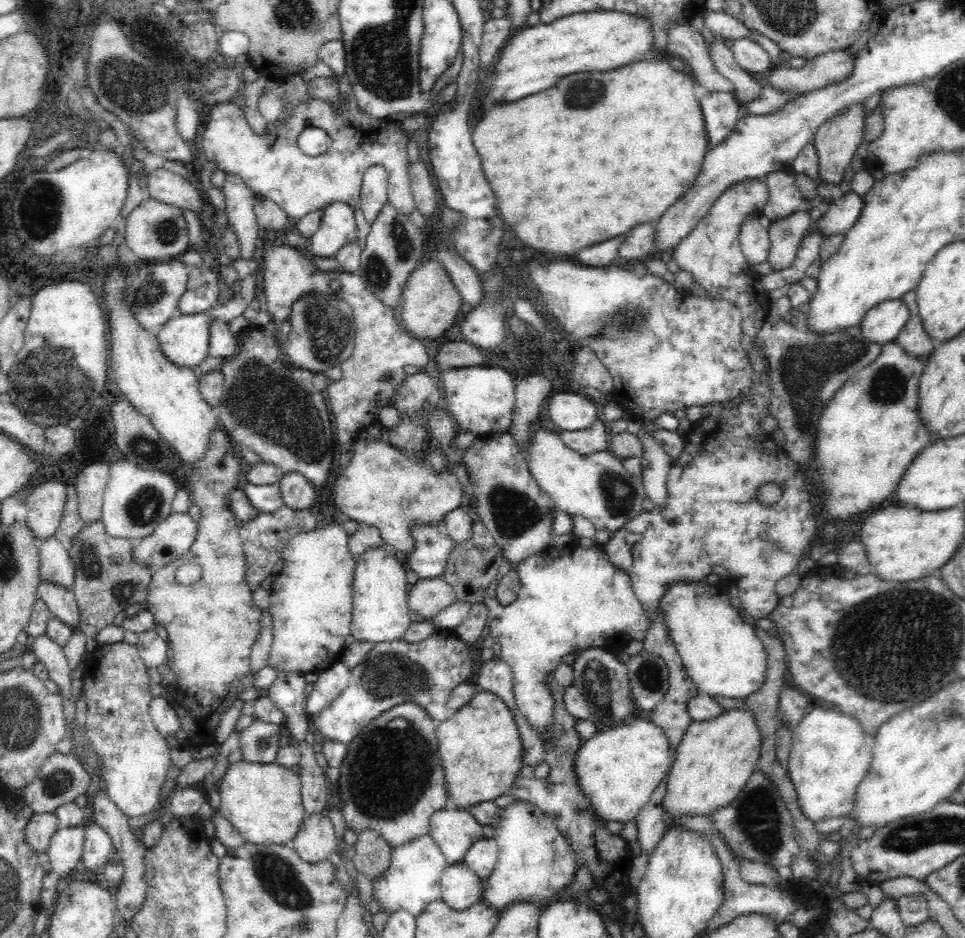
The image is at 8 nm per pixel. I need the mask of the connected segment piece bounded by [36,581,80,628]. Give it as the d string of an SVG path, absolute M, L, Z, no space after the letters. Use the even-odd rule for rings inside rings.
M42 581L36 588L36 596L42 599L49 608L52 616L59 618L62 622L72 628L78 628L78 605L71 588L58 586L50 581Z

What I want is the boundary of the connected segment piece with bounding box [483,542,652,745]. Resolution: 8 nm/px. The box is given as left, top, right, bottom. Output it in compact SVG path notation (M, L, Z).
M574 542L568 550L558 550L552 555L541 552L525 558L515 566L521 580L518 596L516 600L503 606L496 599L496 587L510 569L505 560L498 568L496 578L485 592L483 603L489 610L485 633L500 643L499 658L510 665L513 678L512 694L516 707L532 725L532 729L541 736L544 745L549 745L553 741L551 724L555 704L547 684L547 674L552 673L560 664L560 658L570 652L576 653L584 648L596 647L618 654L623 651L625 644L633 640L645 639L652 619L648 617L642 603L634 594L628 571L618 568L609 559L602 546L597 544L582 548Z

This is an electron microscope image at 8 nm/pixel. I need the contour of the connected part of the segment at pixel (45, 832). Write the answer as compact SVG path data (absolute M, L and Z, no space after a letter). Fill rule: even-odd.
M34 813L25 826L25 842L33 852L44 853L59 827L59 820L54 813Z

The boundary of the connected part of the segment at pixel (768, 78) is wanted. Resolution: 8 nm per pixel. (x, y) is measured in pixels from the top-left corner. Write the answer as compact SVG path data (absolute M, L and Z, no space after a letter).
M845 49L828 51L807 61L802 68L792 68L787 64L772 68L762 75L762 82L780 91L796 94L810 92L850 76L854 56Z

